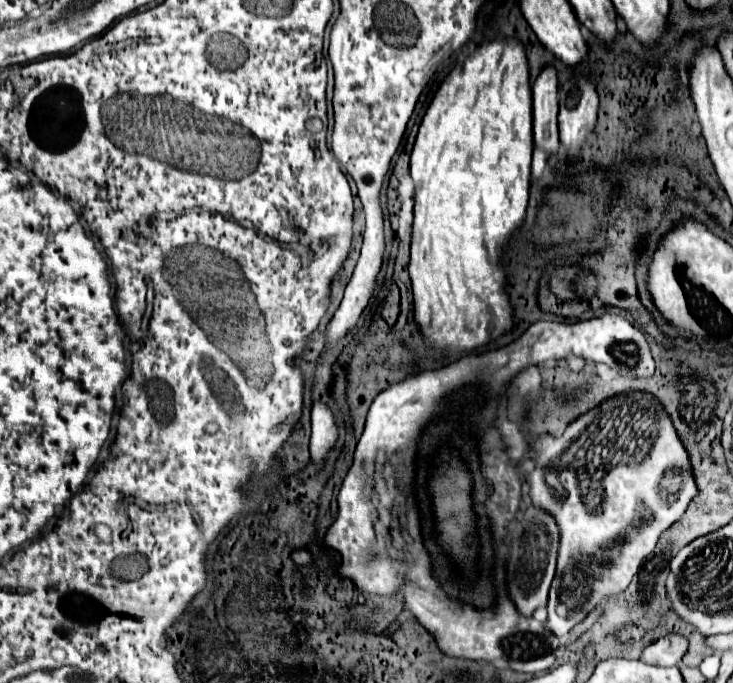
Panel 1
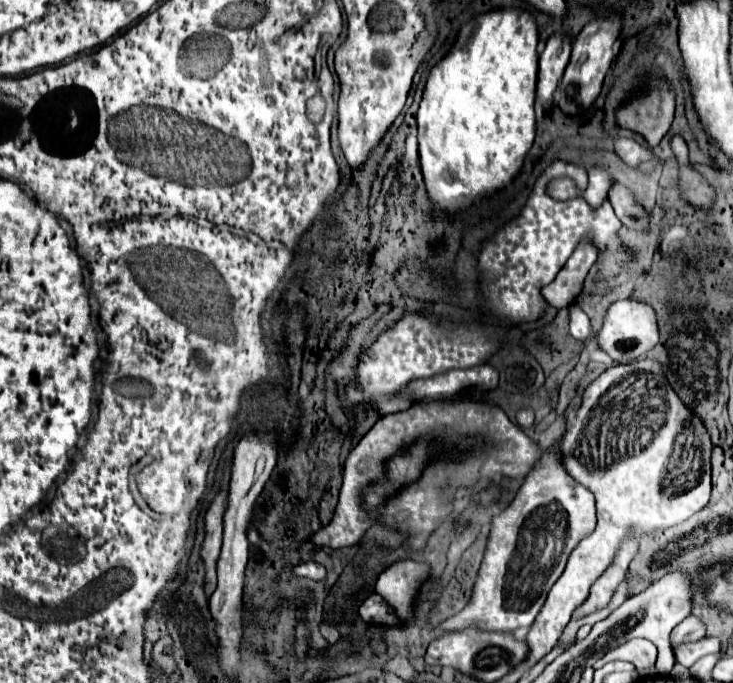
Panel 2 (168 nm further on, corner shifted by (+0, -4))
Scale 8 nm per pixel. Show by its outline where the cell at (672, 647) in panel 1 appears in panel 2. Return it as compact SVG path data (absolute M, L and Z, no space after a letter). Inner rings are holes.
M690 615L690 617L686 617L686 621L682 621L680 625L674 627L674 631L670 635L670 641L672 641L672 645L692 643L692 641L698 641L700 637L704 637L704 635L706 635L704 623L698 617Z

